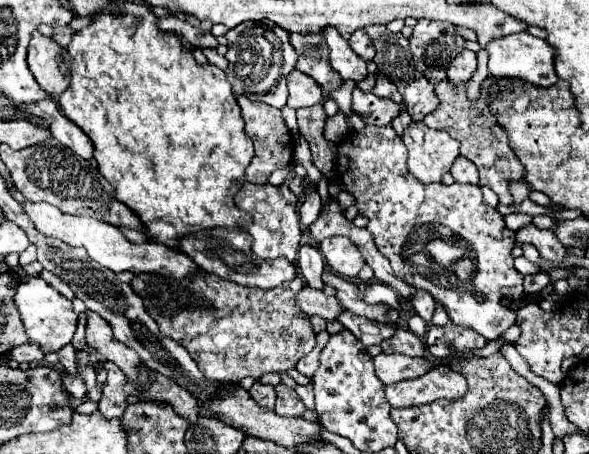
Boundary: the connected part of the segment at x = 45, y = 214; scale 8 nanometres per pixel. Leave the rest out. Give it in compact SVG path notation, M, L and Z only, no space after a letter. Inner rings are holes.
M24 202L22 204L24 214L34 222L36 230L42 232L44 236L54 236L70 246L82 246L86 248L88 256L98 262L100 266L112 270L112 272L124 272L130 270L132 274L140 274L140 272L156 272L156 274L164 274L168 278L188 278L194 274L202 274L204 270L194 264L194 260L190 260L186 254L172 250L164 244L156 244L156 242L144 242L144 244L132 244L128 242L122 232L102 220L90 218L90 216L70 216L60 212L56 206L48 204L48 202Z

